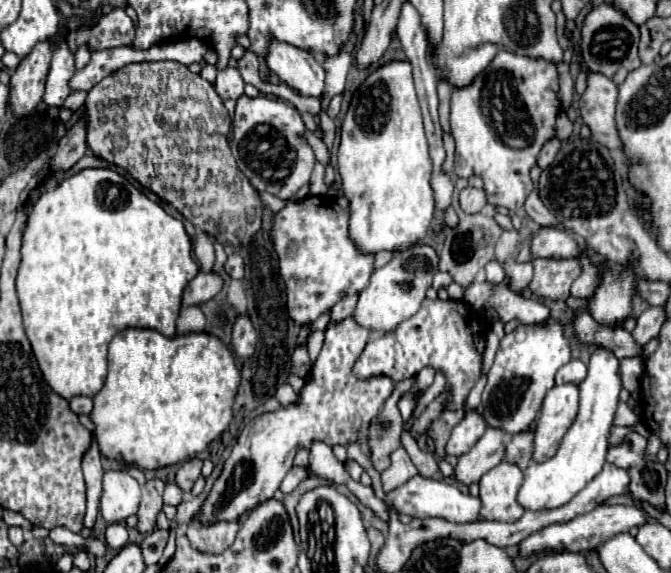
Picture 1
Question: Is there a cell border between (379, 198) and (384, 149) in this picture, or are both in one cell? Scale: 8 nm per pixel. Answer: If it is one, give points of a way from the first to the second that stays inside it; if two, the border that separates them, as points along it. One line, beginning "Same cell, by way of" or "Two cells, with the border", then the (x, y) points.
Same cell, by way of (380, 174)

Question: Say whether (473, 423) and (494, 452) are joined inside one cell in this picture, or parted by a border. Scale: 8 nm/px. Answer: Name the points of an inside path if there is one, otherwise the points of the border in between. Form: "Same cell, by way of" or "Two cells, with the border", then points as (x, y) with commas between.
Two cells, with the border (457, 457), (469, 452), (484, 435), (487, 427)

